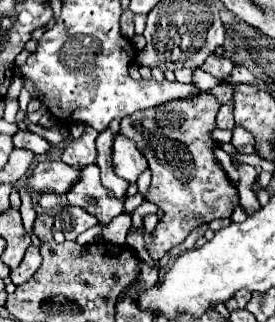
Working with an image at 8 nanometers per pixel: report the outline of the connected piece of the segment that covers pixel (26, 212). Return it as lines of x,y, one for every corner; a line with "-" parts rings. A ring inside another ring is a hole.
23,184
19,188
21,198
20,213
26,231
31,233
33,232
33,225
37,214
32,204
31,193
28,190
27,184

